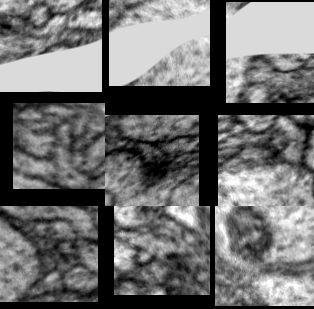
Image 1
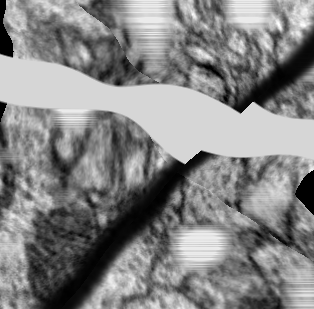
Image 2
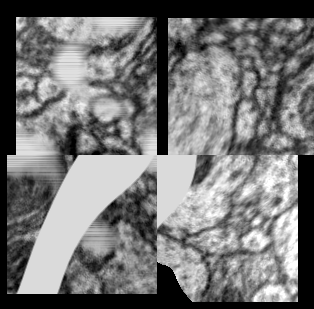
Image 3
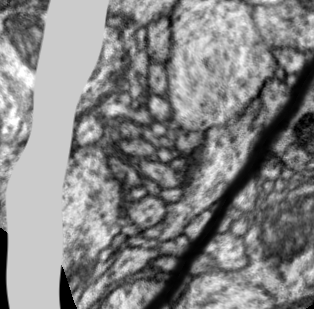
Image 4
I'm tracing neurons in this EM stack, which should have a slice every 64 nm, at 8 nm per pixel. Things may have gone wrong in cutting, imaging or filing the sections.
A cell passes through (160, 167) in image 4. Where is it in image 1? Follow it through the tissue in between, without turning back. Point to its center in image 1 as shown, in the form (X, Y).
(102, 150)

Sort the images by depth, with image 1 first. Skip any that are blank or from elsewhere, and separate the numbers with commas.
1, 2, 3, 4

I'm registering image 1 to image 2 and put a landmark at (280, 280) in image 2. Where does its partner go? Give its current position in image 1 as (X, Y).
(311, 58)

